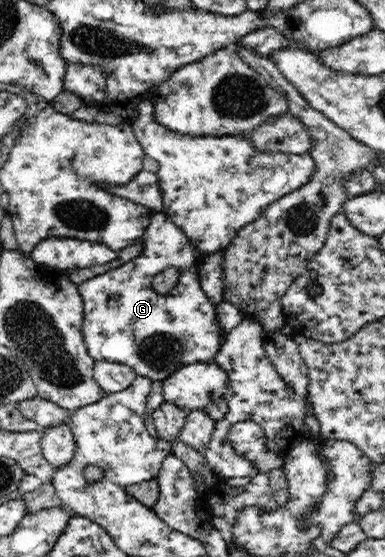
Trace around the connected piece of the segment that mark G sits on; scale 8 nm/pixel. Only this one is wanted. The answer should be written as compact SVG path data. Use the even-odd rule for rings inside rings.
M155 212L141 243L143 248L137 257L77 285L78 293L85 303L85 319L81 330L89 356L95 361L106 360L128 365L137 375L144 374L153 381L162 382L170 373L184 365L212 361L225 343L226 335L224 326L217 317L217 305L210 302L201 288L198 265L203 256L194 251L182 229L164 212ZM168 267L177 267L181 276L174 289L162 294L154 288L153 279Z

